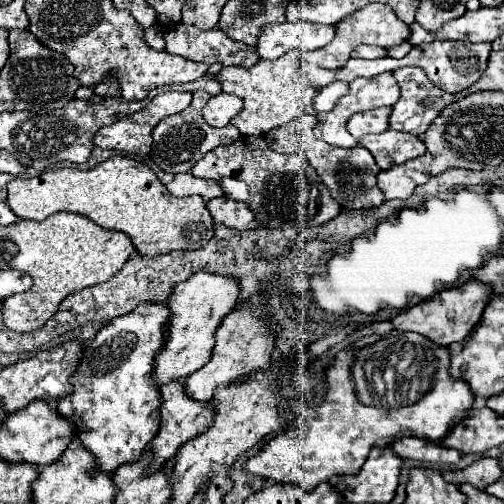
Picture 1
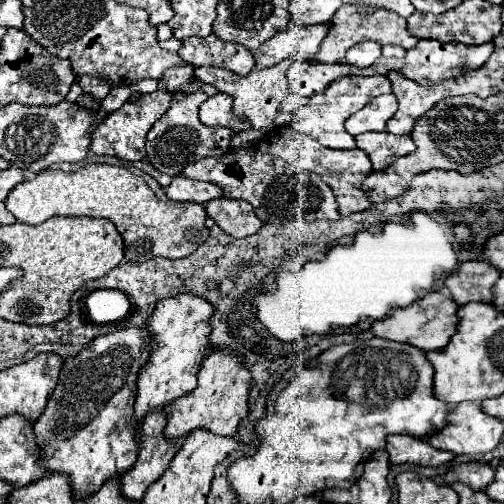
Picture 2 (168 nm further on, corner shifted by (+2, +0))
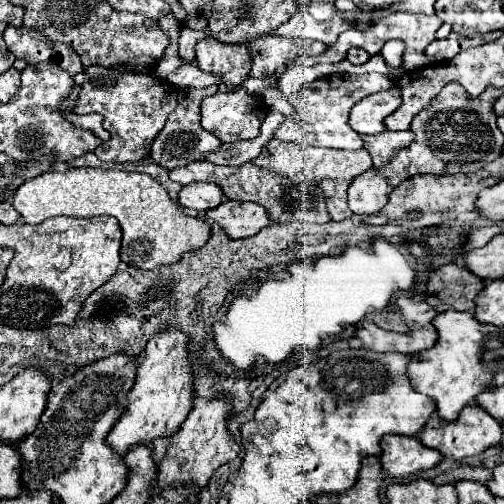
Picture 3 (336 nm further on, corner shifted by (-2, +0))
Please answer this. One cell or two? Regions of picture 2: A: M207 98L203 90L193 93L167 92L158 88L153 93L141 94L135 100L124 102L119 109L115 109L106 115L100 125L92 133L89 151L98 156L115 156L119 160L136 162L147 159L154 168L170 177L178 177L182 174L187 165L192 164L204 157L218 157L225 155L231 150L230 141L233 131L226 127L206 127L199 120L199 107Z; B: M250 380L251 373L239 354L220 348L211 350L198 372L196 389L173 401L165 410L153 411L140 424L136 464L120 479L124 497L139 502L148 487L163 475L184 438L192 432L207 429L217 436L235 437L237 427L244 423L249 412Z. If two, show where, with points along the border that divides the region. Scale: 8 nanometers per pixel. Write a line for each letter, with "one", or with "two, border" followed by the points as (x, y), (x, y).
A: two, border (173, 92), (167, 109), (153, 123), (147, 133), (144, 143), (147, 158)
B: two, border (165, 410), (166, 422), (163, 428), (163, 435), (167, 439), (178, 439), (181, 441)

